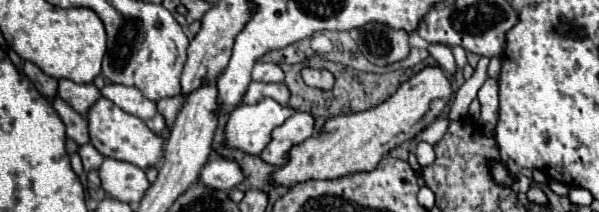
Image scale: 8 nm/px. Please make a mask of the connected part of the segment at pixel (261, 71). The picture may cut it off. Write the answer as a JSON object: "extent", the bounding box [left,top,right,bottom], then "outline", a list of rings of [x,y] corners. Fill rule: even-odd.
{"extent":[253,62,283,82],"outline":[[[257,62],[255,68],[253,68],[253,80],[283,82],[283,70],[273,62]]]}

